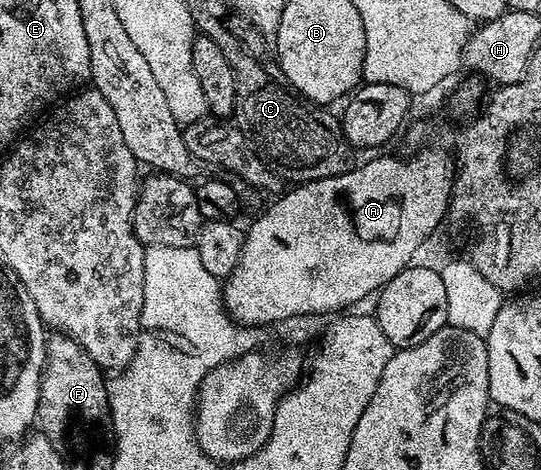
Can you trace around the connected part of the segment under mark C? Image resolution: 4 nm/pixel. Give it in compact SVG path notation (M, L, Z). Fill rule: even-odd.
M219 19L218 24L206 24L201 25L201 35L212 38L212 42L216 42L216 46L220 46L220 50L224 50L224 58L228 58L228 66L232 66L232 74L236 74L236 106L234 107L234 114L232 117L233 123L237 124L242 133L246 135L246 139L250 141L250 147L261 156L262 161L269 164L270 168L274 171L275 176L281 178L283 181L291 180L291 185L297 186L300 184L307 184L313 180L319 180L320 178L332 178L333 176L339 176L345 172L351 172L356 167L356 149L348 141L342 137L342 121L337 115L334 116L330 113L329 107L321 104L314 104L311 100L303 99L295 92L291 84L287 84L285 76L279 74L280 69L273 59L266 60L265 52L268 50L268 44L264 41L260 41L258 36L255 35L251 28L248 28L242 20L238 19Z

